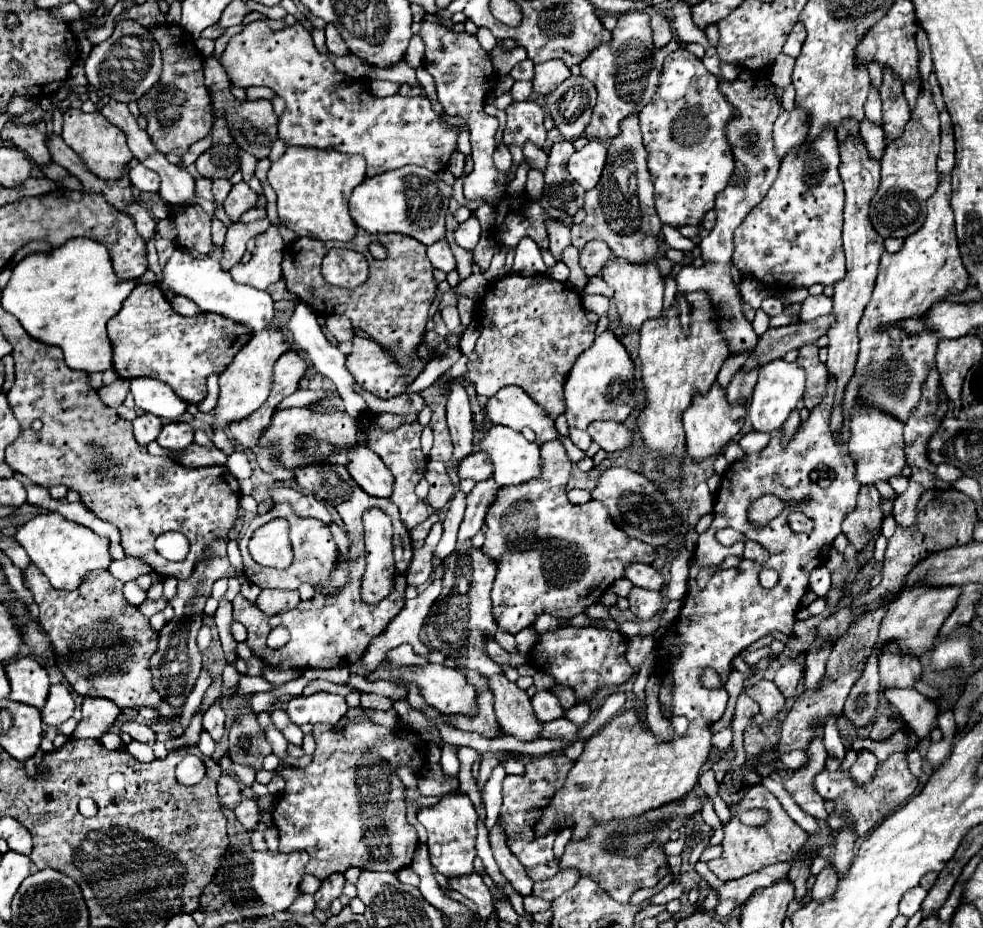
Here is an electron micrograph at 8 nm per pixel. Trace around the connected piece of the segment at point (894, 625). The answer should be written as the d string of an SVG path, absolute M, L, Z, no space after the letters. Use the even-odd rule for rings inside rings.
M913 585L911 589L903 591L903 595L899 595L899 599L893 599L885 611L883 623L879 625L879 635L877 635L877 643L871 651L871 655L865 661L863 673L861 677L855 681L847 703L845 703L845 717L855 725L855 727L867 727L873 723L875 713L877 713L877 705L879 705L879 687L877 687L877 659L881 655L883 649L887 649L893 641L897 643L899 651L905 655L913 655L913 657L923 657L935 643L937 633L945 621L945 617L953 611L957 597L961 595L959 587L947 587L947 589L937 589L937 587L929 587L929 585ZM865 691L867 693L867 709L865 709L865 717L861 717L859 713L855 713L855 697Z

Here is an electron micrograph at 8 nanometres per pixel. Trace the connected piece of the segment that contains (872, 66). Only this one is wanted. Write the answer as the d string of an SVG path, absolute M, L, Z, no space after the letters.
M875 61L870 63L867 68L871 79L871 85L879 91L883 81L883 68L878 63L875 63Z

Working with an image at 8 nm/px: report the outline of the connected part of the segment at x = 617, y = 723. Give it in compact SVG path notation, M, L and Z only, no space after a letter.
M635 709L615 715L603 729L585 741L581 757L571 767L565 785L555 793L543 817L535 825L535 835L547 835L551 829L571 829L571 839L581 841L597 825L611 821L631 821L663 803L683 799L697 783L699 769L711 749L709 723L697 719L689 723L685 735L673 735L669 741L653 737Z

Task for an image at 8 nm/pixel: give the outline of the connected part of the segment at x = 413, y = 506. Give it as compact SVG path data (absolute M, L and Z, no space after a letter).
M369 415L365 419L359 421L359 427L361 431L367 435L367 445L369 449L373 449L381 459L383 463L389 467L389 471L393 473L395 477L395 483L393 483L393 493L391 493L391 501L399 507L401 511L401 521L407 529L413 529L415 525L419 525L421 521L425 521L429 517L429 511L427 511L427 503L423 499L419 499L415 495L415 485L423 479L425 475L425 467L427 467L427 457L423 455L421 451L421 443L419 443L419 437L421 437L421 423L403 423L399 429L393 429L393 431L383 431L375 417Z

